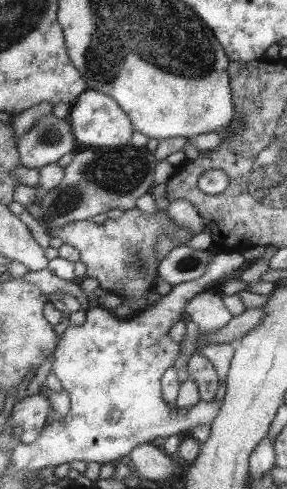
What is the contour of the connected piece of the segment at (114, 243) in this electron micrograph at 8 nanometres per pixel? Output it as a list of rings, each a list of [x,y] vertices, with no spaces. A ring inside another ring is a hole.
[[[134,207],[123,209],[124,213],[114,219],[107,218],[100,224],[92,220],[74,220],[62,224],[60,227],[48,228],[46,234],[60,238],[63,244],[76,248],[79,252],[79,261],[86,265],[85,277],[98,282],[98,287],[106,293],[126,299],[134,300],[137,310],[144,310],[149,303],[145,300],[147,292],[151,291],[157,282],[158,259],[154,253],[154,246],[158,236],[168,234],[172,242],[185,243],[192,238],[192,233],[174,221],[166,214],[166,210],[155,211],[152,214],[144,213]]]

